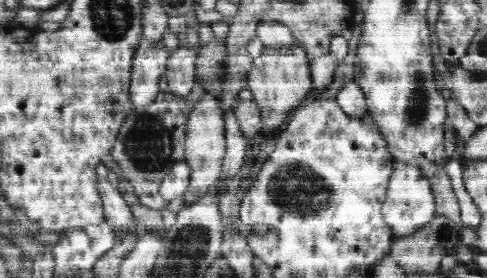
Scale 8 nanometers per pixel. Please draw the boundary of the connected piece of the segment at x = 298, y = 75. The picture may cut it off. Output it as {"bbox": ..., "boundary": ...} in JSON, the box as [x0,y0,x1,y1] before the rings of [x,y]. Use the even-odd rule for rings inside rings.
{"bbox":[247,43,314,132],"boundary":[[[297,43],[297,46],[273,49],[265,48],[263,52],[253,59],[251,70],[247,74],[247,89],[252,93],[252,100],[259,105],[261,121],[263,121],[263,132],[271,132],[277,126],[286,124],[293,112],[291,108],[295,104],[301,104],[305,100],[305,94],[314,90],[313,79],[311,79],[311,60],[307,57],[305,46]]]}

